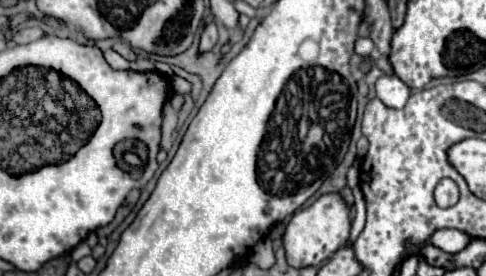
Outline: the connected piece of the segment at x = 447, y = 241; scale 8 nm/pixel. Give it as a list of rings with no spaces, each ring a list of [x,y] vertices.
[[[436,230],[428,238],[428,242],[432,242],[434,246],[438,246],[440,250],[444,250],[448,254],[456,254],[470,242],[470,236],[466,236],[460,230]]]

